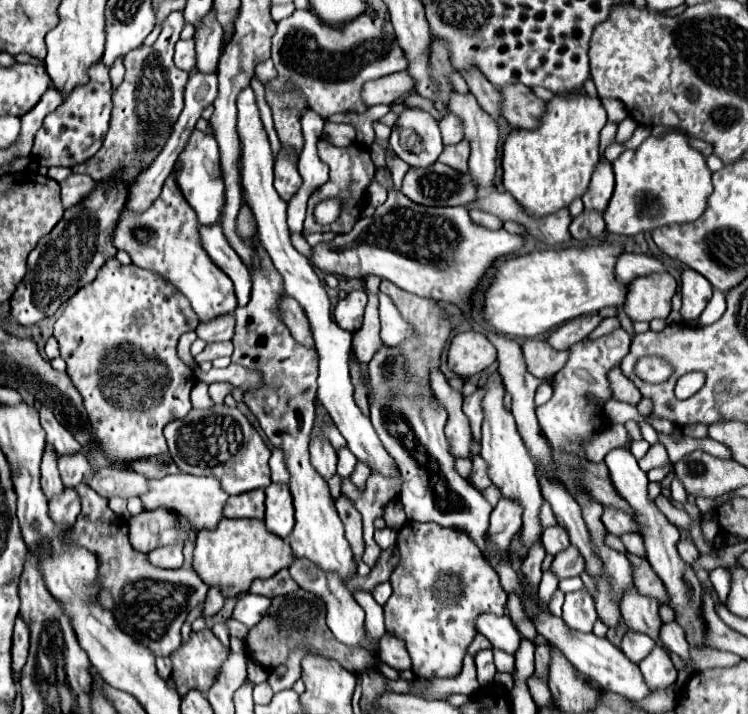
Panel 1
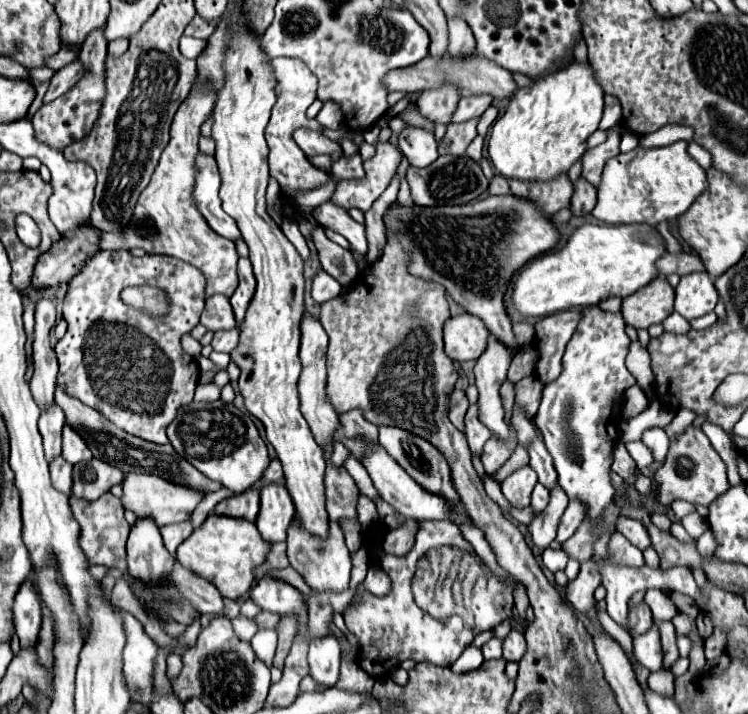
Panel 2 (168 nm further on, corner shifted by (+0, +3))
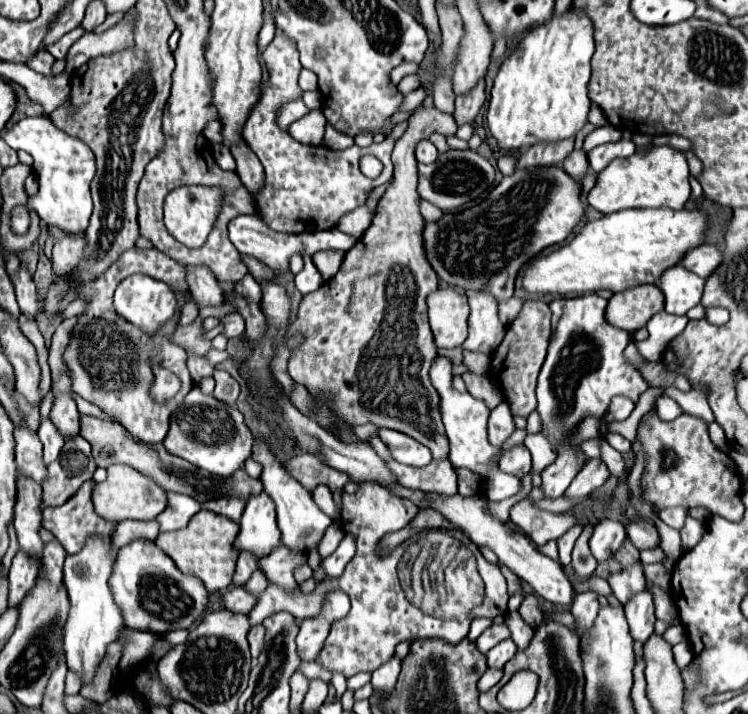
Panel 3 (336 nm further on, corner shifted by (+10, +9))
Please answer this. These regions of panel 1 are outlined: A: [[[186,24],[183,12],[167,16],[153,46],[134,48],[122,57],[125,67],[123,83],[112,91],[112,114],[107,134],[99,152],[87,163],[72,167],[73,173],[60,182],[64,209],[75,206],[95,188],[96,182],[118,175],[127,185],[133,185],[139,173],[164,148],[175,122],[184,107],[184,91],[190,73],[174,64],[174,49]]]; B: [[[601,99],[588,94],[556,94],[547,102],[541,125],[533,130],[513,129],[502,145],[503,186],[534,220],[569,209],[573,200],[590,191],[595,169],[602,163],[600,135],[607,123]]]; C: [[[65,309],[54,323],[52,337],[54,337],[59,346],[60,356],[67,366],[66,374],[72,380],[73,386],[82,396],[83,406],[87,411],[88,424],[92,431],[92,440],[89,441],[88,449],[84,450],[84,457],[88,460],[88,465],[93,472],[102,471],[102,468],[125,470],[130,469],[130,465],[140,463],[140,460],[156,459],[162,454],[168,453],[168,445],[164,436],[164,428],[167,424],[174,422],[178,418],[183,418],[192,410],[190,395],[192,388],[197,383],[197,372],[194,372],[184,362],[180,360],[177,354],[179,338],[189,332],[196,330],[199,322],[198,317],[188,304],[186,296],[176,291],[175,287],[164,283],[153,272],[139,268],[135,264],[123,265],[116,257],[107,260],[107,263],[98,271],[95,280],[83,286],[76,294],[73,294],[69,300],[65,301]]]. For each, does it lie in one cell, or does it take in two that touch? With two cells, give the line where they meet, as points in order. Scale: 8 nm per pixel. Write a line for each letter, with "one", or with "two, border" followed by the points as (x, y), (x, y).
A: two, border (73, 173), (88, 173), (96, 181)
B: one
C: one

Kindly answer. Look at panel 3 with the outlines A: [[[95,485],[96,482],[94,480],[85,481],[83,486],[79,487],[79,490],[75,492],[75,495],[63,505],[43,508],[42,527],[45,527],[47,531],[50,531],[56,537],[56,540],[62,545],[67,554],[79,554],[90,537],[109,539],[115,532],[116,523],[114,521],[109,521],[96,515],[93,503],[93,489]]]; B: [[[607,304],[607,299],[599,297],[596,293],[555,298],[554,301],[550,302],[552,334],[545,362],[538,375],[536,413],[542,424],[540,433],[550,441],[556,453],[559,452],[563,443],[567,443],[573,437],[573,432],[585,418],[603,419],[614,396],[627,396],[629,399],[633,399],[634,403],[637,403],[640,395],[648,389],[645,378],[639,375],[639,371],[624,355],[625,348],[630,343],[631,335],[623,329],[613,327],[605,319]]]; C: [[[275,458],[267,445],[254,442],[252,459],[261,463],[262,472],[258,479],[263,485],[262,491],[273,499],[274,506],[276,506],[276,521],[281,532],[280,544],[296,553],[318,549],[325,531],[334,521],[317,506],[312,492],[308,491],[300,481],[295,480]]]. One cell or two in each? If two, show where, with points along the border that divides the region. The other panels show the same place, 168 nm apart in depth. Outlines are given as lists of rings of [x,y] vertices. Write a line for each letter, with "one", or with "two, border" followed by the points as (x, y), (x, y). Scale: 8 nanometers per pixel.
A: one
B: one
C: one

